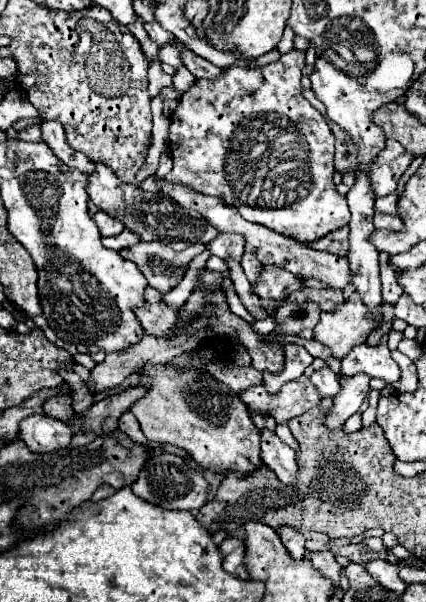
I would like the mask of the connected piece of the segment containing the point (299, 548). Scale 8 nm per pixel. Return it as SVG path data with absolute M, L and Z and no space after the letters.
M282 528L280 530L280 538L282 538L282 544L286 546L290 558L294 562L300 562L306 548L304 548L304 536L300 532L296 532L294 528Z

